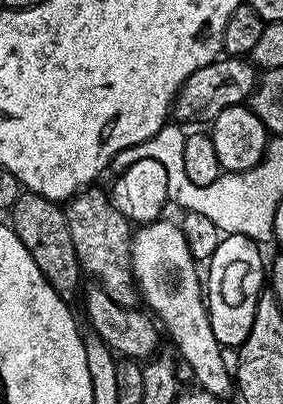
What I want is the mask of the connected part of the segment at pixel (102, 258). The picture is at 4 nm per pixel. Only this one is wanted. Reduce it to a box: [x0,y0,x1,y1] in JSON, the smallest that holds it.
[64,187,141,307]

